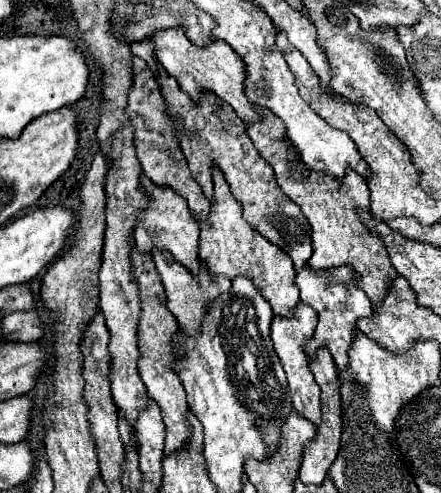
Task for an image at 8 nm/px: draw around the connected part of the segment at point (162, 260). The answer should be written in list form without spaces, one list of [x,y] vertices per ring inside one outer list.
[[[153,248],[151,254],[153,254],[155,268],[161,276],[161,282],[165,286],[169,312],[173,312],[179,326],[183,326],[189,336],[197,336],[197,324],[201,324],[201,312],[205,312],[205,304],[209,304],[209,300],[215,300],[221,292],[229,292],[232,286],[231,280],[224,276],[213,278],[207,270],[207,264],[203,264],[203,262],[199,262],[199,274],[191,274],[191,272],[187,272],[187,268],[183,264],[179,264],[175,260],[175,256],[171,252]]]

